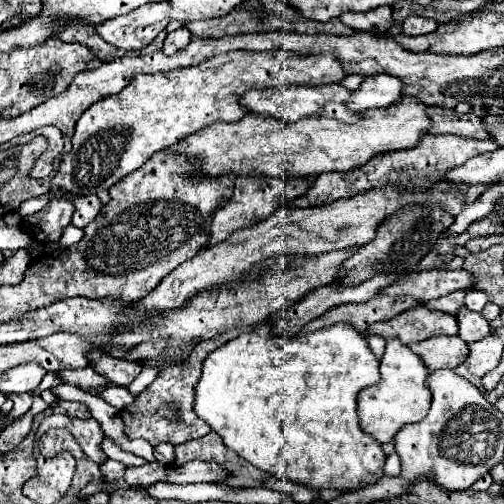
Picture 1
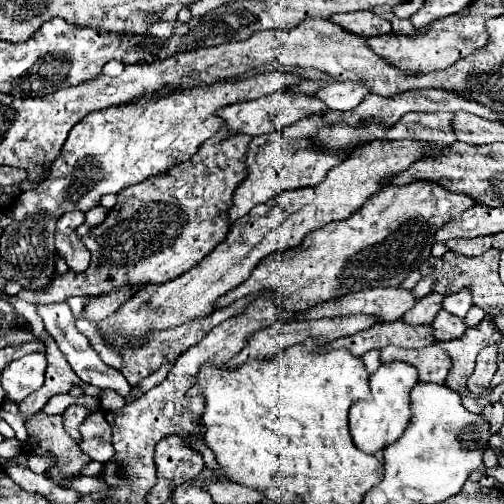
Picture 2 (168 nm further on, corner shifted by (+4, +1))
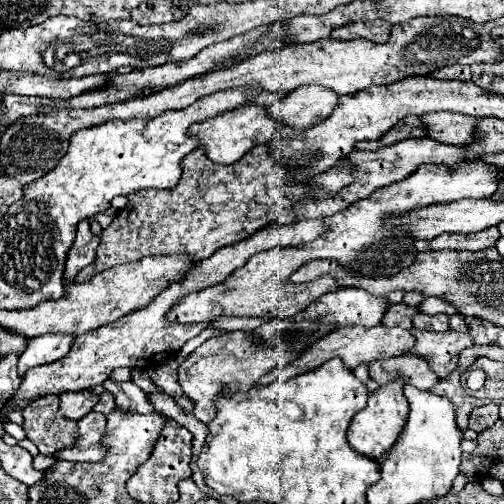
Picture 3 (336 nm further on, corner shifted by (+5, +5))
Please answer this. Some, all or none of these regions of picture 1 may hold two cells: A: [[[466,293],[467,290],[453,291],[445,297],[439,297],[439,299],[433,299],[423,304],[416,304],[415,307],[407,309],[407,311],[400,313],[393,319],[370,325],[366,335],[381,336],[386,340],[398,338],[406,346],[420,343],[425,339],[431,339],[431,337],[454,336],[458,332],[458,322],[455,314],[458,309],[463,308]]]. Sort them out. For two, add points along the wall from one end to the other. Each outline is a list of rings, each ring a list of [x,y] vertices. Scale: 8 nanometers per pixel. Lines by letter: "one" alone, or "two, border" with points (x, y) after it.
A: two, border (423, 303), (427, 308), (454, 315)

